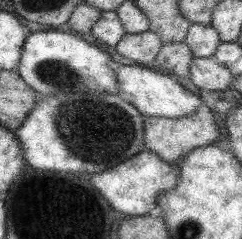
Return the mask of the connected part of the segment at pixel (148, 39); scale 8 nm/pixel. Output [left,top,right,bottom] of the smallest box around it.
[114,32,162,63]

